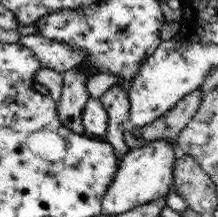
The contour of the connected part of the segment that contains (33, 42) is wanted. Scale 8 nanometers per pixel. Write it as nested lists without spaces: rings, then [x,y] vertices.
[[[37,33],[20,36],[19,44],[31,49],[39,58],[42,67],[61,74],[87,60],[87,51],[83,51],[81,47],[72,47],[63,41],[46,39]]]

